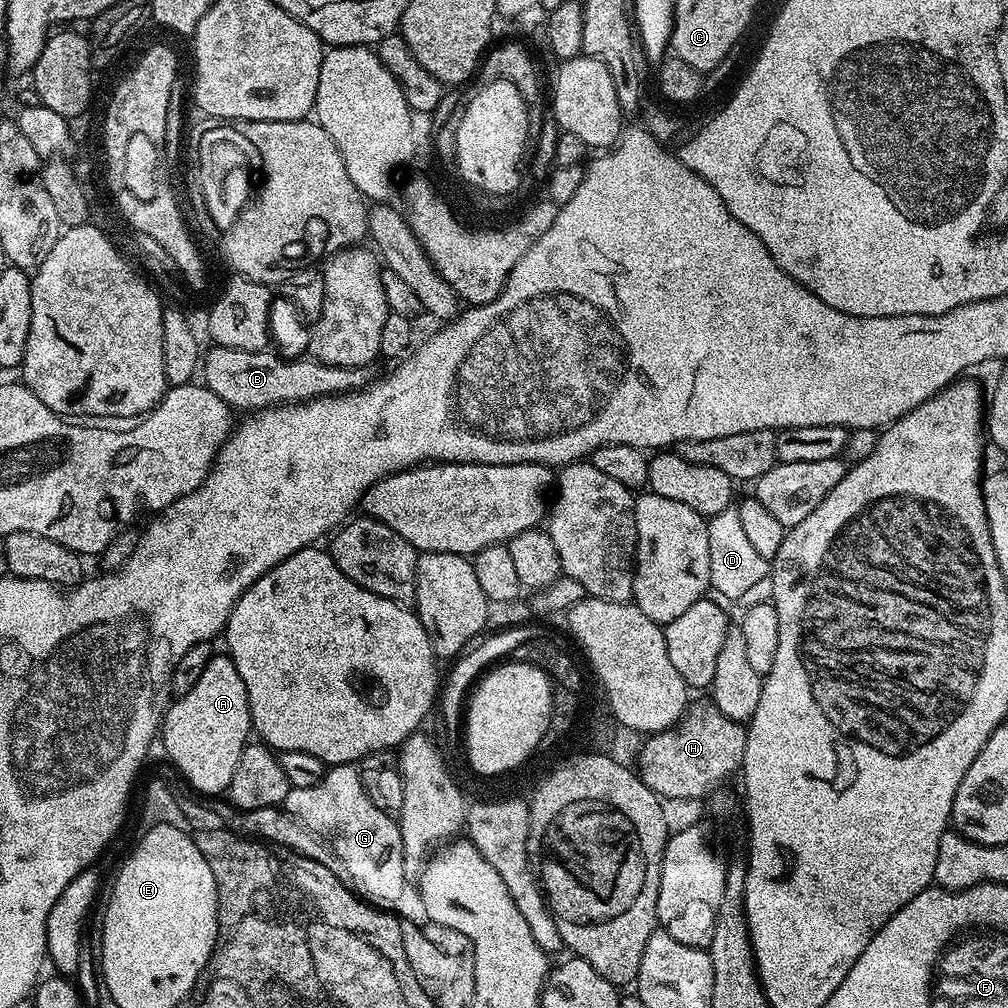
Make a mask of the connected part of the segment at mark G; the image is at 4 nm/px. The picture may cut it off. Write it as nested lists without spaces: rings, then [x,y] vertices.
[[[356,764],[331,765],[325,771],[324,777],[314,786],[289,787],[282,807],[285,812],[291,814],[298,822],[305,824],[312,833],[320,837],[332,849],[333,854],[342,862],[344,876],[350,881],[357,896],[363,898],[373,908],[395,909],[394,906],[403,898],[404,891],[410,888],[410,881],[406,878],[404,869],[400,826],[393,817],[378,810],[378,806],[370,802],[362,786],[360,770]]]

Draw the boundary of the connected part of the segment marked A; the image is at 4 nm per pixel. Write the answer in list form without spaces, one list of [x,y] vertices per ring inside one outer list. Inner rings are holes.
[[[227,654],[213,655],[206,670],[202,670],[202,678],[194,682],[194,690],[173,699],[162,721],[162,740],[164,736],[164,748],[168,751],[172,768],[179,774],[181,772],[198,791],[209,792],[212,796],[219,792],[220,795],[227,793],[234,778],[234,766],[238,766],[238,758],[242,758],[242,750],[249,744],[252,731],[246,686],[242,682],[242,674],[238,674],[231,656]]]

